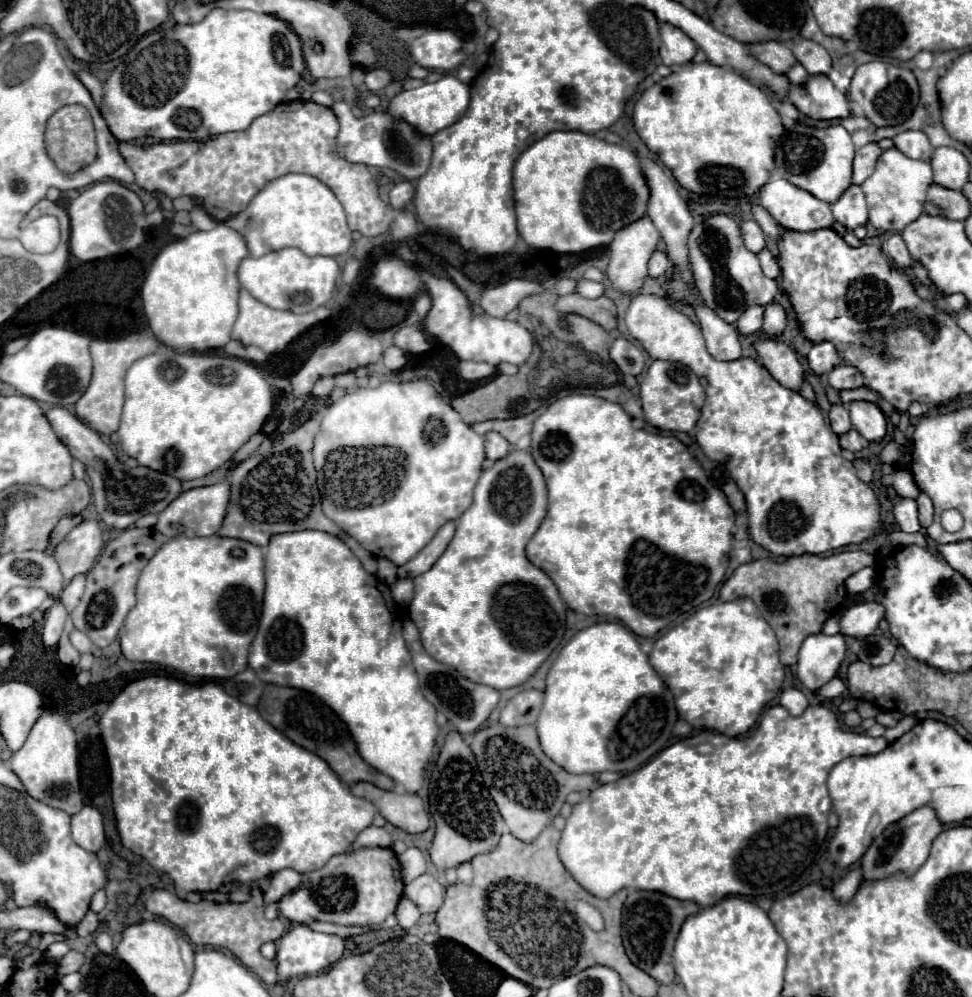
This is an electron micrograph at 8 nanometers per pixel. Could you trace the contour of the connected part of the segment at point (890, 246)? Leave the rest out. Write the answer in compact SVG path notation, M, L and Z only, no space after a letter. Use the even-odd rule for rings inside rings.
M892 234L888 240L884 240L882 242L882 252L888 258L892 258L894 264L900 266L900 268L910 266L910 262L912 262L910 252L908 252L908 248L906 248L906 244L904 244L904 240L902 240L900 234Z

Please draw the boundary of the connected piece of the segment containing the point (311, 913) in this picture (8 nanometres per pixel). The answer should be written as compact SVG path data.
M360 848L350 854L332 856L320 870L302 874L302 884L282 896L278 906L282 916L296 924L310 924L314 920L342 926L380 924L396 910L402 892L404 882L396 854L390 848Z

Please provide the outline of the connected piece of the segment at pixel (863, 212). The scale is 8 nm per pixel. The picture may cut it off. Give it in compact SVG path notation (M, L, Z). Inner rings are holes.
M850 186L844 196L840 196L832 204L832 214L838 224L842 224L848 232L858 226L868 224L868 206L864 200L864 192L860 186Z

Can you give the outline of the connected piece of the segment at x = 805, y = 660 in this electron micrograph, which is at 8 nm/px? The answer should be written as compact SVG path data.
M812 634L812 638L806 638L798 652L798 680L808 688L816 690L824 686L828 680L832 680L844 660L846 646L844 636L838 634L838 638L828 638L826 634Z

